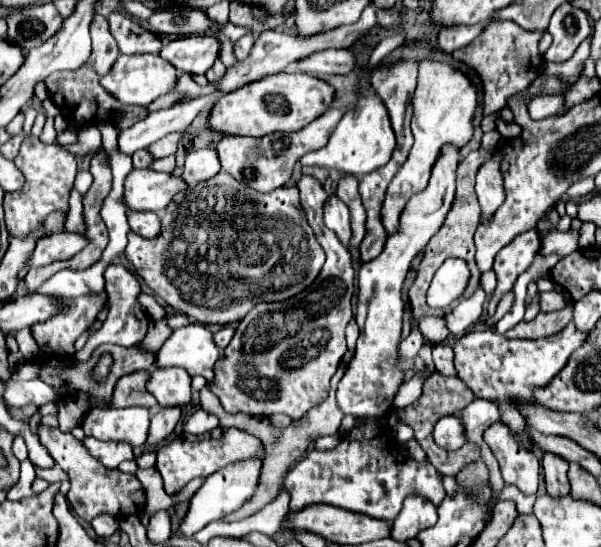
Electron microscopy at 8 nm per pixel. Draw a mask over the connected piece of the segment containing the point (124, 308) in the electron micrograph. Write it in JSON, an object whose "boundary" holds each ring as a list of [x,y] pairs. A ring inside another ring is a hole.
{"boundary":[[[114,262],[106,268],[104,278],[106,278],[106,292],[108,292],[108,318],[104,320],[102,328],[90,336],[86,346],[80,352],[76,352],[76,356],[74,356],[76,360],[88,360],[90,354],[94,352],[94,348],[104,344],[104,342],[120,344],[120,346],[140,344],[144,340],[146,332],[148,332],[150,320],[148,320],[148,314],[144,312],[144,308],[138,302],[138,296],[142,294],[142,290],[140,290],[140,282],[136,280],[136,276],[124,264]]]}

